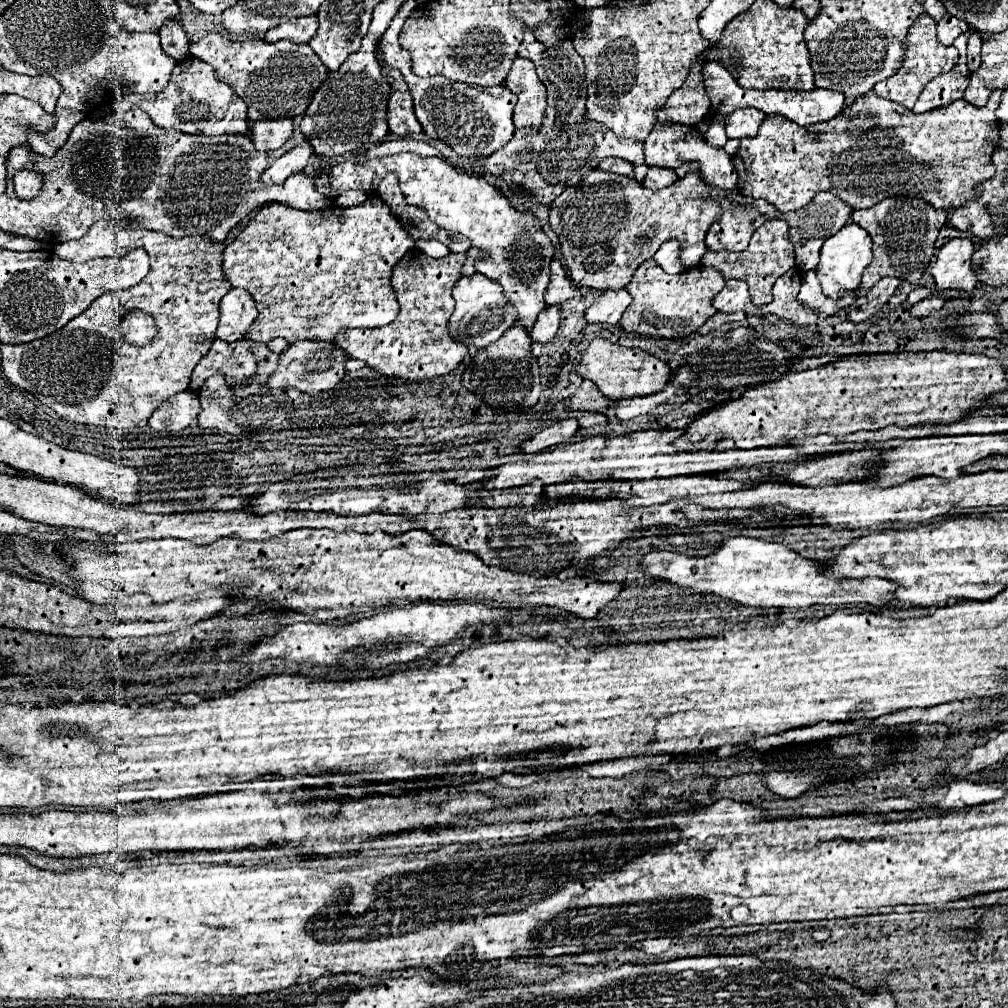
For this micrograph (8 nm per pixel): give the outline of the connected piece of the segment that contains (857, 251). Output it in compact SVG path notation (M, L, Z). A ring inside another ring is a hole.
M846 224L846 228L840 228L834 236L824 240L824 246L820 250L820 262L814 272L818 276L822 292L836 300L860 284L860 276L870 262L872 262L870 234L864 228L860 228L858 224Z

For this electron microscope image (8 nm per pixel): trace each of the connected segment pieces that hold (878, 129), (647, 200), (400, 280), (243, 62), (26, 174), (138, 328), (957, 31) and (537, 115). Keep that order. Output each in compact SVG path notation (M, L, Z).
M1000 90L990 94L984 108L974 108L966 100L954 100L946 108L934 108L924 114L916 114L892 100L880 98L874 92L854 100L850 108L844 108L836 118L816 126L798 126L780 114L766 116L756 138L742 138L738 152L732 156L732 164L738 172L738 190L744 196L764 198L780 212L792 212L804 208L818 192L834 192L840 200L846 200L854 210L870 208L890 196L922 198L936 210L954 210L968 204L974 198L974 188L994 176L990 156L998 148L1000 124L996 108L1000 104Z
M592 170L580 180L580 184L566 188L550 204L550 226L558 234L562 256L570 270L570 278L578 286L586 286L594 290L612 290L612 288L624 288L630 282L634 270L644 260L650 260L666 240L680 242L680 258L686 268L698 266L704 252L708 250L704 244L706 230L710 228L710 224L718 220L720 212L722 212L720 204L710 200L708 184L702 182L698 172L688 172L684 178L678 178L672 186L660 190L648 190L630 176Z
M410 250L392 268L392 288L396 290L396 300L400 312L396 320L382 328L352 328L338 332L336 344L346 352L348 358L358 358L370 368L384 372L384 376L394 376L400 380L430 380L454 372L468 348L450 340L446 322L454 310L452 288L460 278L464 264L464 254L448 254L442 258L428 258L420 250Z
M208 34L206 38L194 42L190 52L192 56L212 64L216 76L224 78L234 88L234 92L248 104L250 120L302 116L310 104L312 94L324 82L328 72L308 44L292 44L288 40L270 44L254 36L230 40L222 34Z
M18 170L14 174L14 190L22 200L32 200L34 196L38 196L40 188L42 188L42 176L38 176L38 172Z
M130 310L120 322L120 334L118 336L122 336L122 340L126 340L128 344L146 346L146 344L150 344L150 340L154 340L156 334L158 334L156 322L150 314Z
M946 14L940 22L938 22L938 40L946 46L950 46L960 34L968 32L968 24L960 18L954 18L950 14Z
M518 56L510 68L506 86L518 96L514 128L540 128L546 110L546 88L536 76L534 62Z

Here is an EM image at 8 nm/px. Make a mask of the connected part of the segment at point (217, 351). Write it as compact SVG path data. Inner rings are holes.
M214 340L208 354L202 356L202 362L196 364L190 388L200 390L202 382L212 374L224 374L228 384L242 384L254 372L256 372L256 360L246 340L234 344L226 344L224 340Z

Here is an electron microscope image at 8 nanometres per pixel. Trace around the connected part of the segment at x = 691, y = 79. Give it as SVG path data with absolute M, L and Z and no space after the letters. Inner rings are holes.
M696 62L684 84L670 94L664 106L656 108L656 116L660 122L678 122L694 126L698 124L710 108L708 92L702 84L702 62Z

